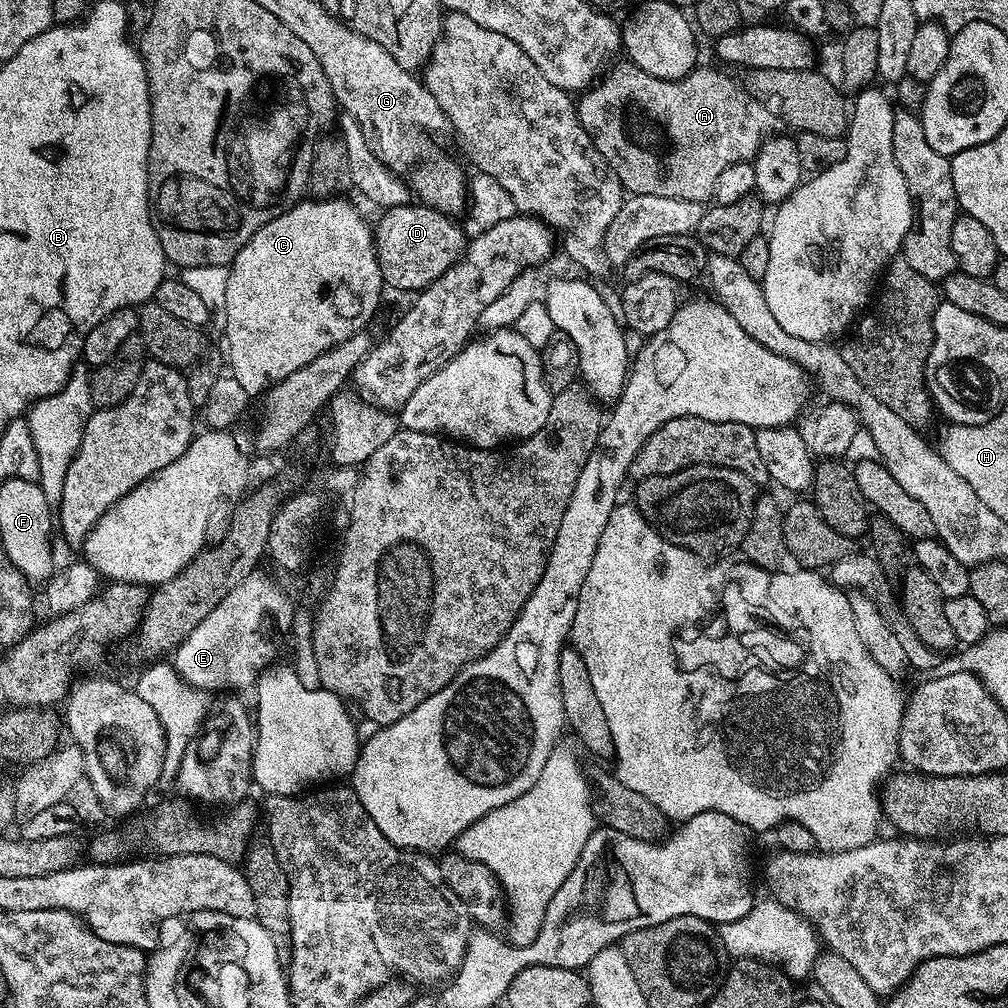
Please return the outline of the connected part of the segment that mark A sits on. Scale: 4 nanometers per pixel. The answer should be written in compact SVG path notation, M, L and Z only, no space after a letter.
M631 62L611 65L579 97L576 104L581 126L590 134L625 190L632 194L662 194L662 198L686 198L708 202L716 195L718 178L726 166L756 159L756 152L773 135L778 121L768 105L750 95L739 79L727 76L719 67L697 66L681 80L664 81L644 73Z

